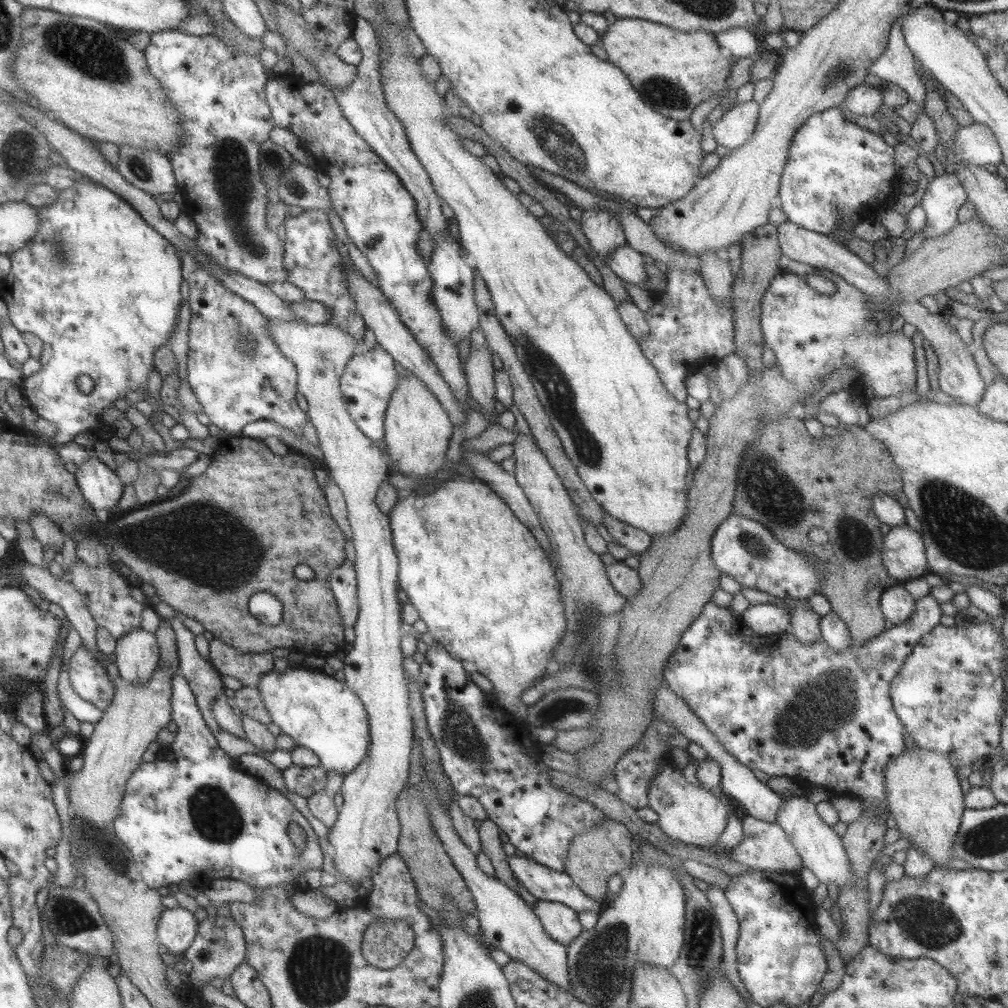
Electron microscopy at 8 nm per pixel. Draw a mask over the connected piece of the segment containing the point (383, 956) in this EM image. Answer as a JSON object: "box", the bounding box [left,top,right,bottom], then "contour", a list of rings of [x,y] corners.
{"box":[362,918,414,969],"contour":[[[379,918],[364,933],[362,956],[370,966],[392,969],[410,955],[414,944],[414,932],[406,922]]]}

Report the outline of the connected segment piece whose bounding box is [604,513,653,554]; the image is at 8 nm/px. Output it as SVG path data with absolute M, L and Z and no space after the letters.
M604 515L604 524L608 532L615 538L615 542L626 547L629 551L641 554L648 550L653 536L626 524L611 515Z

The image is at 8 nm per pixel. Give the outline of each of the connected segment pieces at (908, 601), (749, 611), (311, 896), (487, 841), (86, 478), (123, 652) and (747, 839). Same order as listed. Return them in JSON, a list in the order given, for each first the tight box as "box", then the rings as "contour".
[{"box":[881,582,915,625],"contour":[[[892,582],[882,594],[881,611],[894,625],[908,620],[915,608],[915,600],[905,590],[903,583]]]},{"box":[742,603,790,636],"contour":[[[772,603],[750,605],[742,614],[743,621],[760,636],[775,635],[790,626],[790,613]]]},{"box":[290,888,338,920],"contour":[[[312,888],[306,891],[296,891],[290,895],[290,902],[298,912],[318,920],[330,918],[338,908],[336,901],[326,897],[318,889]]]},{"box":[479,818,519,890],"contour":[[[489,818],[483,820],[480,824],[479,836],[481,840],[481,850],[487,854],[495,868],[495,876],[506,886],[519,890],[519,882],[508,864],[506,853],[504,853],[503,844],[505,837],[501,828]]]},{"box":[75,450,123,510],"contour":[[[90,450],[90,460],[78,467],[75,475],[84,499],[95,510],[116,510],[123,495],[119,476]]]},{"box":[114,627,160,684],"contour":[[[142,627],[119,638],[114,653],[120,681],[125,684],[147,684],[159,666],[160,645],[157,636]]]},{"box":[720,815,804,871],"contour":[[[750,815],[742,816],[740,819],[744,830],[744,838],[736,848],[728,850],[727,853],[720,852],[720,856],[729,858],[738,864],[744,864],[752,869],[772,869],[775,871],[778,869],[804,870],[802,858],[797,853],[796,847],[791,843],[784,829],[777,822],[766,822]]]}]

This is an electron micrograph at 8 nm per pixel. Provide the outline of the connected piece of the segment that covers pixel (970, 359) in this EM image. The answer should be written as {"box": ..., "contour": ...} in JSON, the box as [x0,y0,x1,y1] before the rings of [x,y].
{"box":[897,301,986,407],"contour":[[[900,301],[897,306],[900,319],[914,324],[917,330],[922,332],[924,338],[930,342],[939,360],[939,386],[942,392],[958,399],[962,405],[976,407],[984,396],[986,384],[978,373],[978,367],[974,362],[973,348],[969,347],[955,330],[946,324],[946,321],[938,314],[932,314],[920,301]]]}

